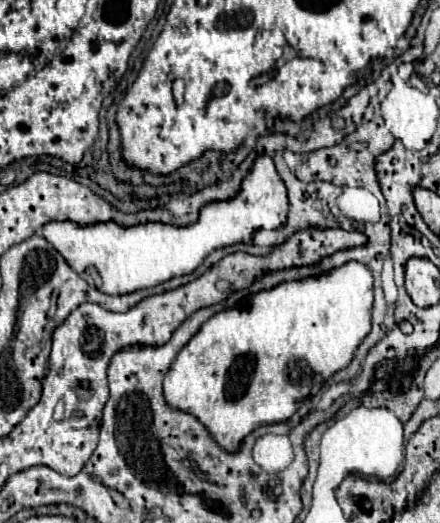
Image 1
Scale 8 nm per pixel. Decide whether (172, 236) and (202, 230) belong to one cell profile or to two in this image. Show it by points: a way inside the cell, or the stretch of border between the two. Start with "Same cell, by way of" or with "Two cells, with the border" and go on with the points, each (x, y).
Same cell, by way of (187, 239)

